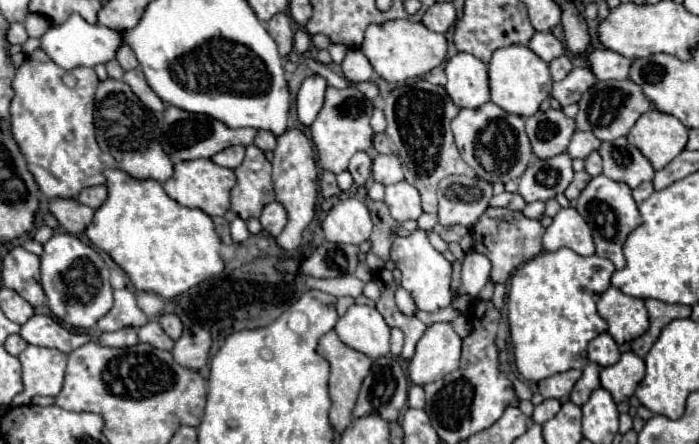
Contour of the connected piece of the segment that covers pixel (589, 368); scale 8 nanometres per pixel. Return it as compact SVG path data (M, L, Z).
M588 363L582 371L582 377L576 381L574 389L572 389L572 395L570 395L570 401L574 405L584 405L590 397L592 391L596 391L600 387L600 367L596 363Z

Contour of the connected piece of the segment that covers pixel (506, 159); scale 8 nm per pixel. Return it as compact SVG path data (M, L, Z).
M492 101L476 109L460 109L458 117L452 121L452 131L462 159L478 173L480 179L488 183L506 183L518 179L532 159L530 141L524 131L524 119L502 111Z

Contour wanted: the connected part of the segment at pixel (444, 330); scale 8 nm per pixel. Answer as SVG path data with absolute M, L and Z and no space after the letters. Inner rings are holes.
M432 323L426 329L426 333L422 335L422 339L420 339L420 343L416 347L416 353L414 353L412 361L410 361L410 367L408 367L410 381L416 383L416 385L426 385L426 383L432 383L436 379L442 379L444 375L458 369L460 343L462 343L462 339L452 329L452 323Z

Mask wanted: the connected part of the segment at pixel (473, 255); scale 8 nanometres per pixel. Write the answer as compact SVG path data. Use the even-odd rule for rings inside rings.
M468 251L462 261L462 293L476 297L482 287L490 279L490 261L478 253L478 251Z

